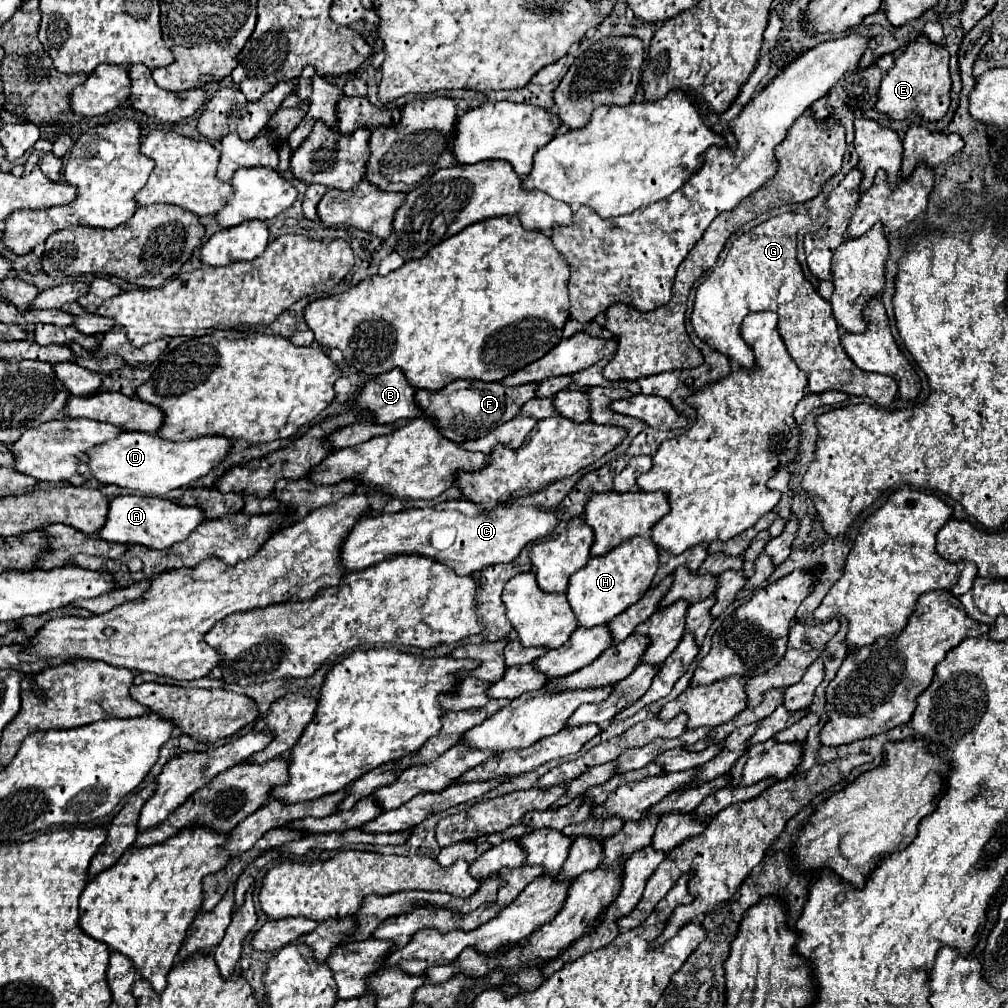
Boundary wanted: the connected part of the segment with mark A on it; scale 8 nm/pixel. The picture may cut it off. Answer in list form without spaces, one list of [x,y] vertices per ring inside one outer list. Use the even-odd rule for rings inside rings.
[[[126,494],[126,496],[116,496],[110,502],[108,520],[96,536],[102,536],[102,540],[106,542],[142,544],[156,550],[164,550],[176,542],[186,540],[202,522],[206,522],[206,512],[198,506],[180,506],[166,498]]]

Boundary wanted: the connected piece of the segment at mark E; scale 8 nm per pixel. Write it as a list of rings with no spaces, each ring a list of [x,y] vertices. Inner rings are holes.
[[[924,34],[910,42],[902,56],[896,58],[894,68],[884,76],[874,110],[888,116],[890,120],[904,120],[910,114],[918,114],[924,120],[942,120],[950,108],[950,74],[948,74],[948,52],[936,48]]]

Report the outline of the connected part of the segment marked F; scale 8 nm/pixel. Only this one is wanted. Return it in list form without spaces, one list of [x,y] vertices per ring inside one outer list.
[[[454,380],[452,384],[444,386],[442,390],[436,390],[436,392],[416,390],[416,402],[428,416],[438,420],[438,428],[446,438],[462,444],[472,438],[482,438],[482,436],[486,436],[486,432],[492,432],[506,420],[512,420],[520,412],[522,404],[526,404],[528,400],[532,400],[536,396],[538,386],[540,386],[538,382],[534,382],[534,384],[530,382],[530,384],[512,388],[512,386],[504,386],[502,382]]]

